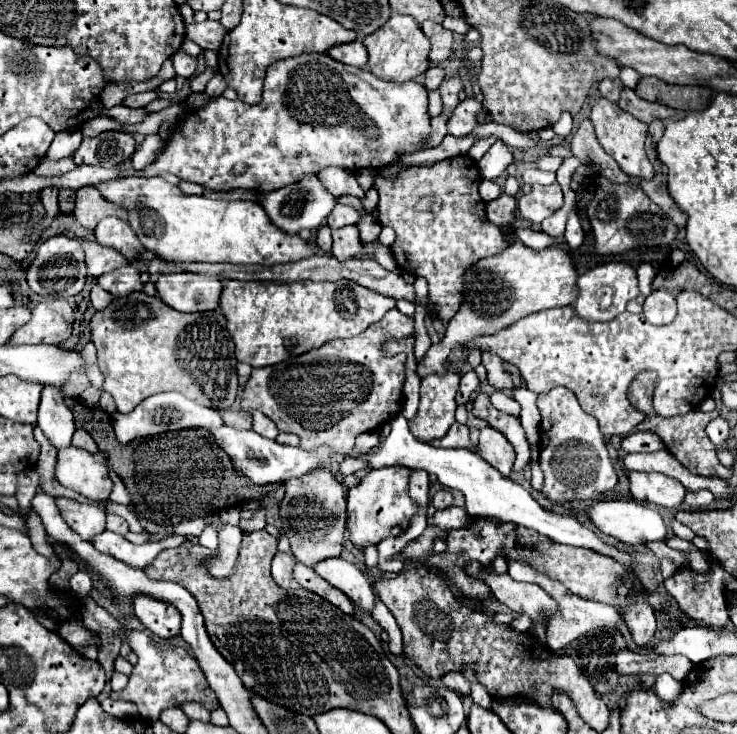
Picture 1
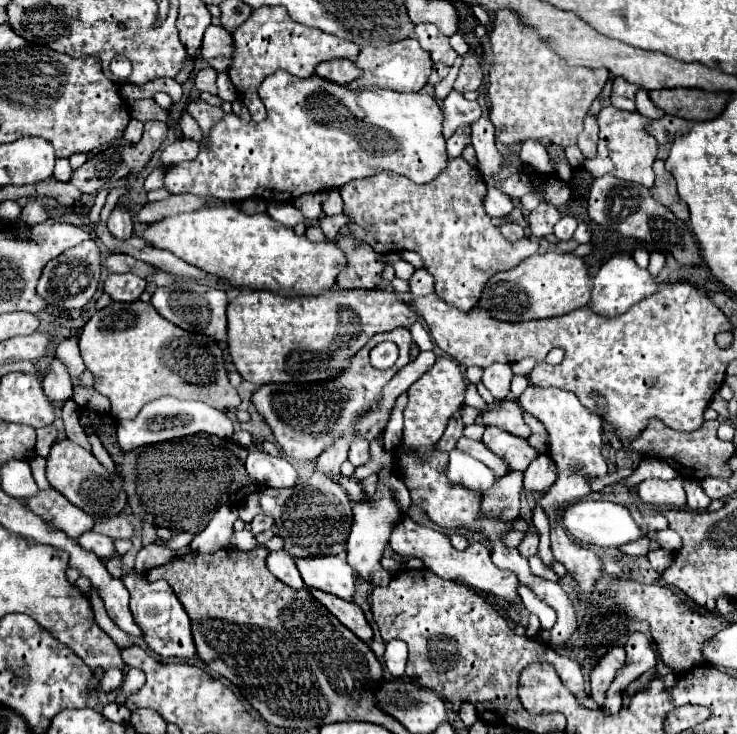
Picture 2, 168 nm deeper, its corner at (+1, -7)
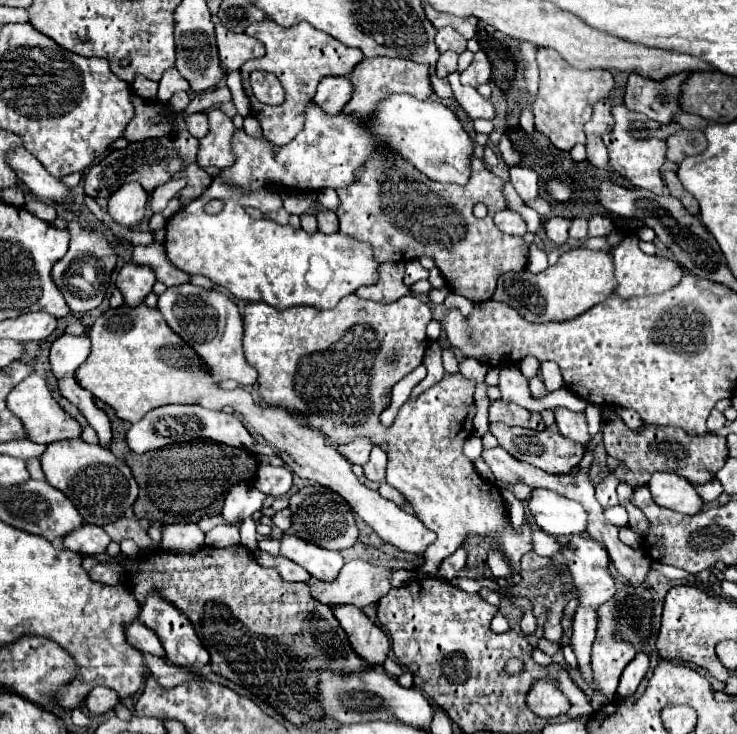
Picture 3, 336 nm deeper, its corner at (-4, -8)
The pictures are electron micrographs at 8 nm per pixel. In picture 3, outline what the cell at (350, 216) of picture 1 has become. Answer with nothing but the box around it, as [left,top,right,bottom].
[317,210,339,234]

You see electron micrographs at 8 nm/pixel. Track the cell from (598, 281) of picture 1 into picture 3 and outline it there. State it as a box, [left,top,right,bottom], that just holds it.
[613,236,683,298]

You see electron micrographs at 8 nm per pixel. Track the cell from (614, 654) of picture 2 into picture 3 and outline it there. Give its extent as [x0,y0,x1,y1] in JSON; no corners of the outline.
[591,600,637,702]

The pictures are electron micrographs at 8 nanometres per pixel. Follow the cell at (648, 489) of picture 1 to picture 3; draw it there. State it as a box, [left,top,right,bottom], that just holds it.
[647,472,703,514]

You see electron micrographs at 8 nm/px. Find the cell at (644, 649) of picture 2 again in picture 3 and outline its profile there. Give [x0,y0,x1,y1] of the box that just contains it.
[617,652,649,698]

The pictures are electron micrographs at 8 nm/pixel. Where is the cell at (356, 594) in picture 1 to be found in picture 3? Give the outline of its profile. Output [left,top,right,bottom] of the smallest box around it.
[281,534,345,582]

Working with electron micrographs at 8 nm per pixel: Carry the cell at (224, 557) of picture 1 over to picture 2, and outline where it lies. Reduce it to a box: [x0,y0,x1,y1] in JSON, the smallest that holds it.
[190,503,238,553]

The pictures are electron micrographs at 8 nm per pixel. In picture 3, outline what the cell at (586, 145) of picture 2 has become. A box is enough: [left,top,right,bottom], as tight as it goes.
[585,100,613,136]

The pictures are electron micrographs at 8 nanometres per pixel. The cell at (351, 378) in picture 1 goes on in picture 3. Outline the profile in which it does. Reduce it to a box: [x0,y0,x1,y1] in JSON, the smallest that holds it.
[363,446,387,482]

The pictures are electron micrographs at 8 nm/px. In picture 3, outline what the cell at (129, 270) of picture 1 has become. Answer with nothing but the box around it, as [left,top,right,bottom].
[117,262,155,306]

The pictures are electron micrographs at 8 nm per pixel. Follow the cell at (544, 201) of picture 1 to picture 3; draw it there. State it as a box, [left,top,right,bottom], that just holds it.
[545,218,571,244]

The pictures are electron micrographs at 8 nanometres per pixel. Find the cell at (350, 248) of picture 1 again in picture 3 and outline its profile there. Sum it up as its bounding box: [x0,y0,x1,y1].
[357,262,411,302]

